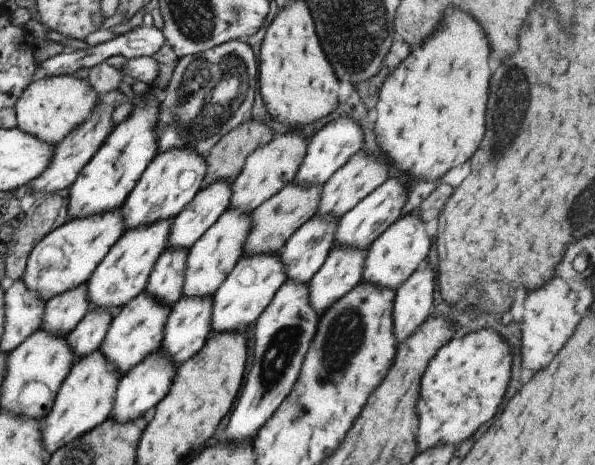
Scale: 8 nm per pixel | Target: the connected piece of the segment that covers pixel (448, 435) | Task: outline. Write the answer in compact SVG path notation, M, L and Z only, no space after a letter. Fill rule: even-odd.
M479 329L437 349L421 377L417 401L419 449L429 449L439 443L457 445L471 437L477 427L487 423L497 413L503 399L509 383L509 367L509 345L493 329Z

